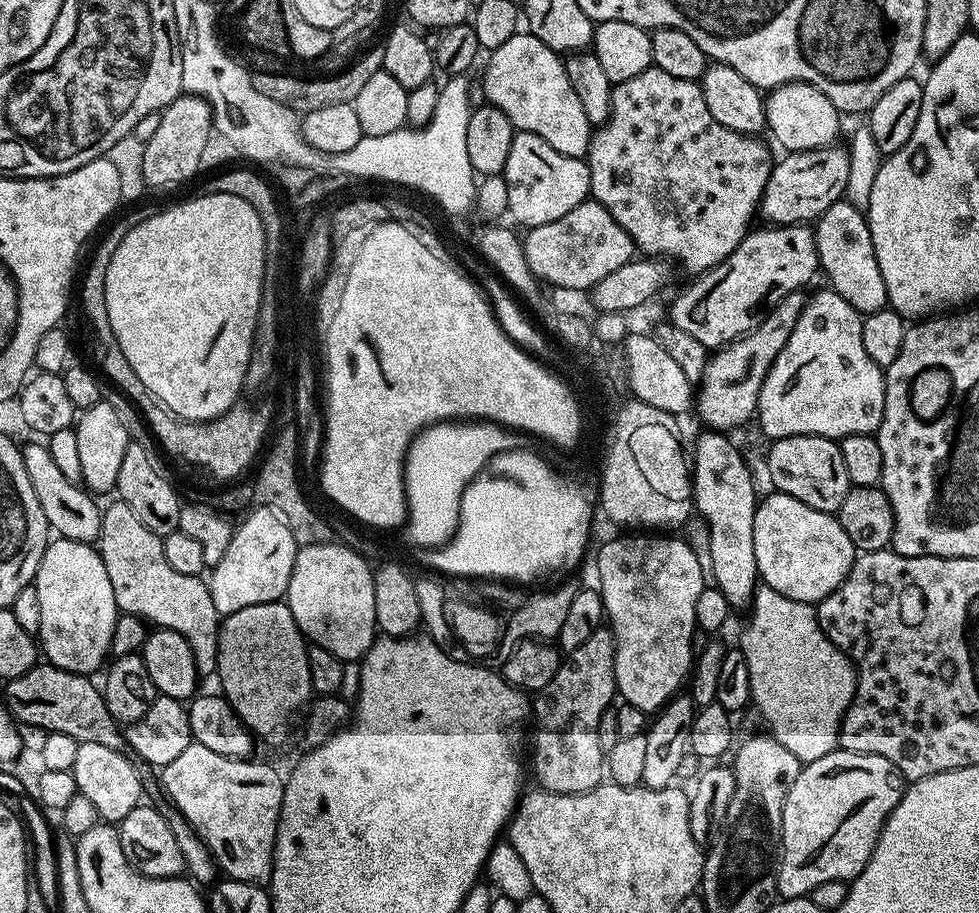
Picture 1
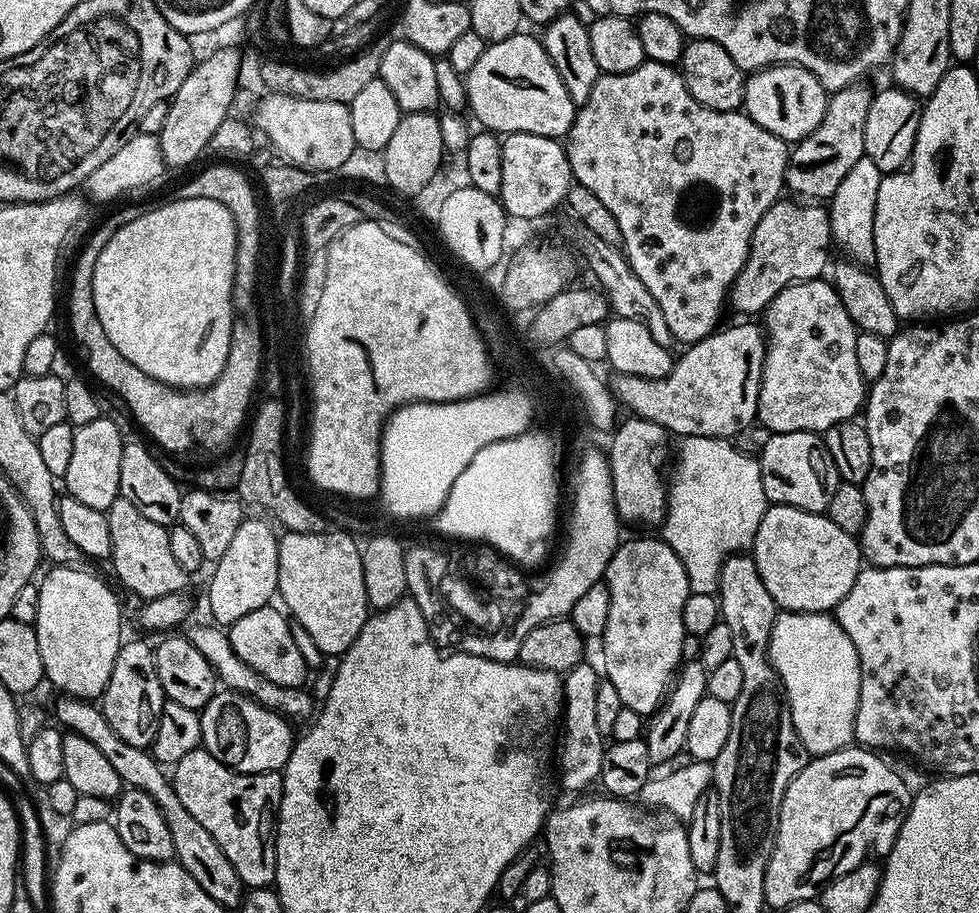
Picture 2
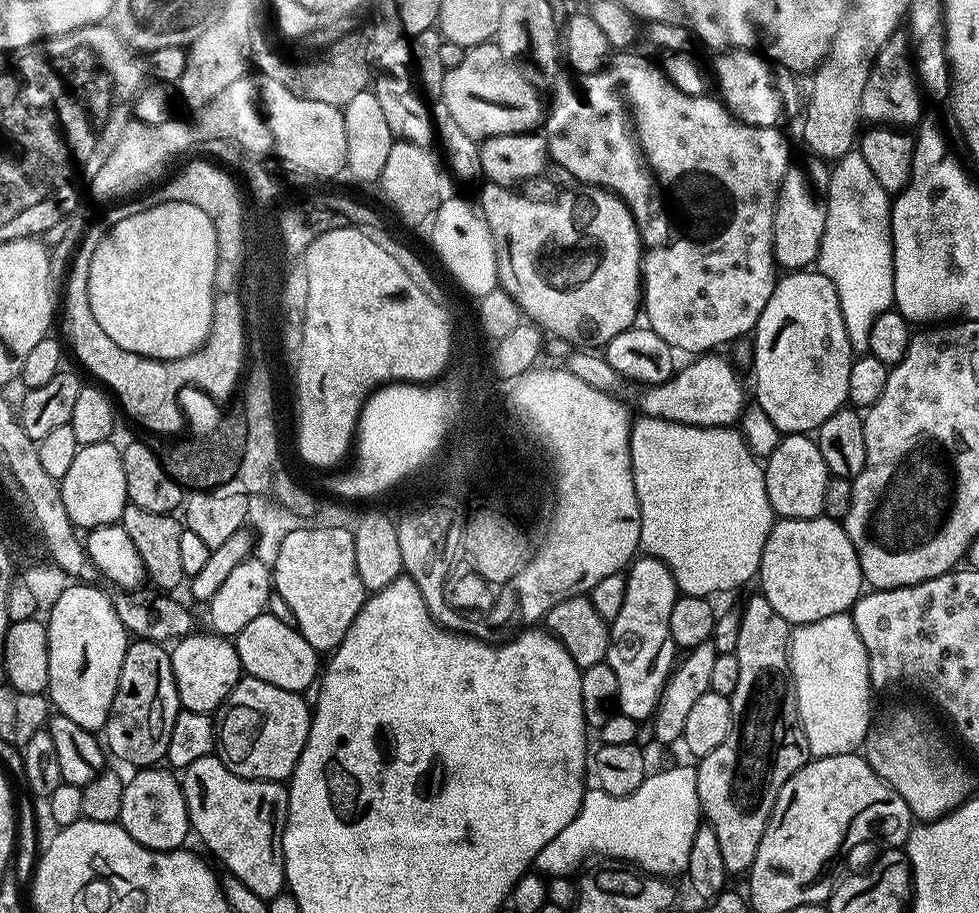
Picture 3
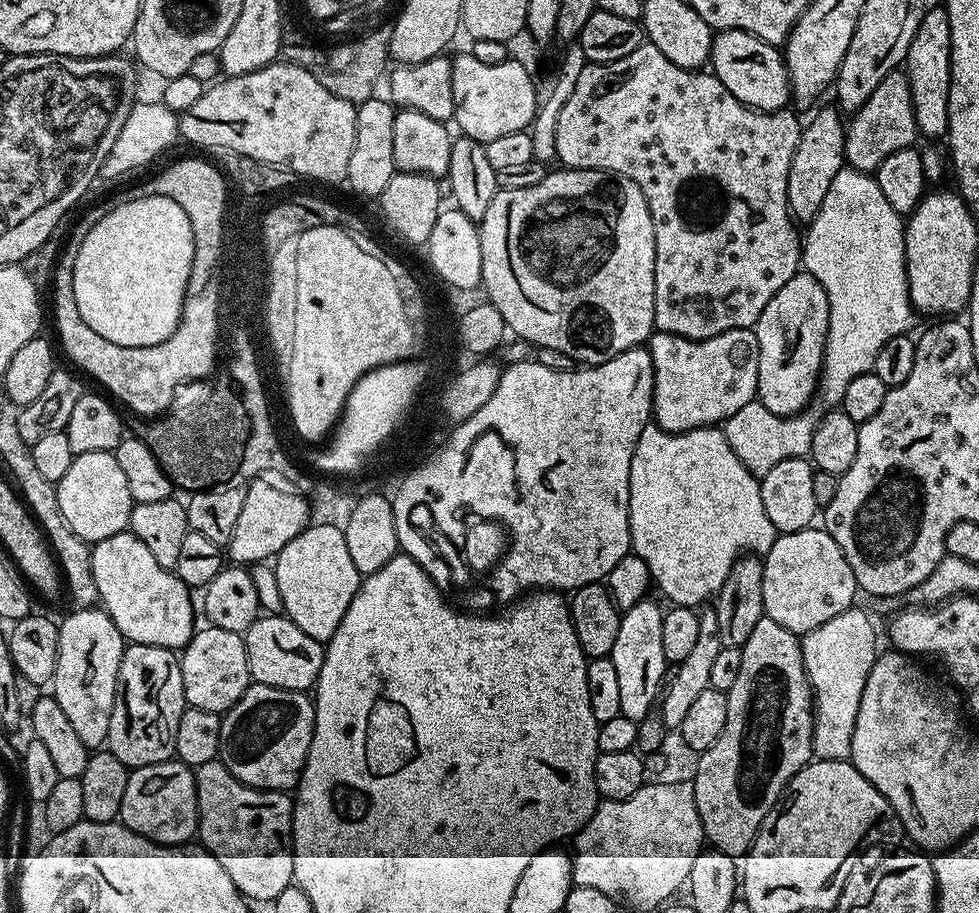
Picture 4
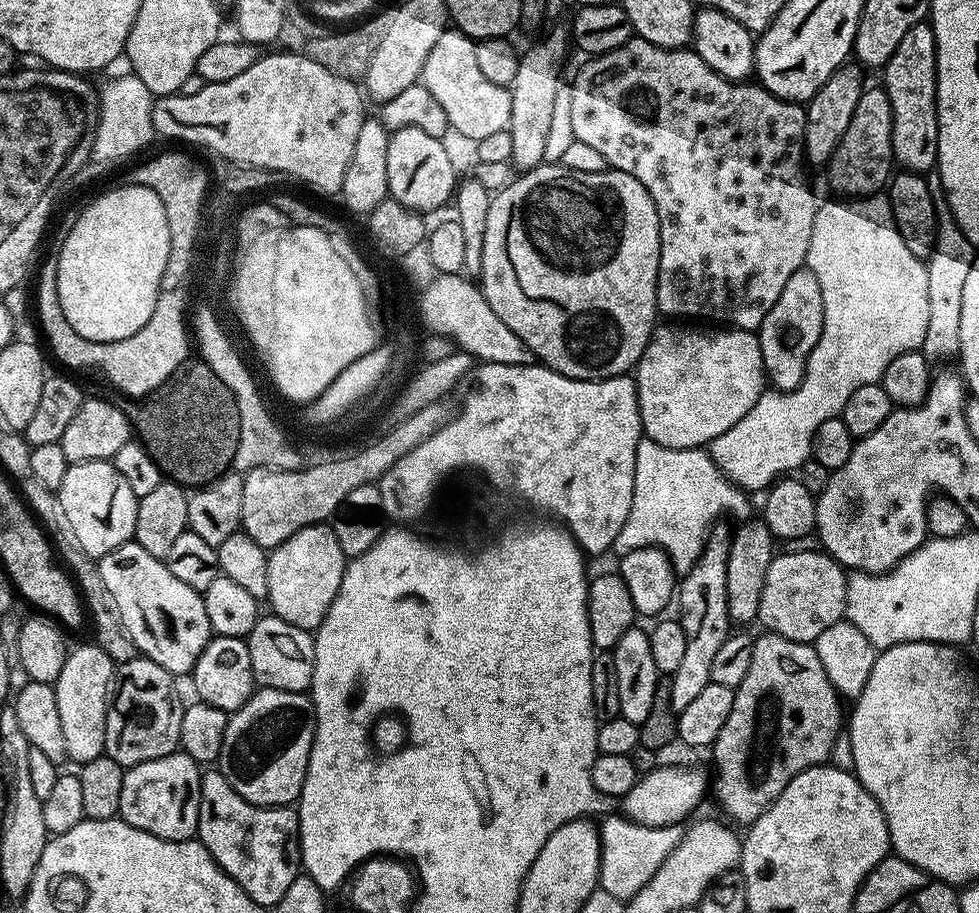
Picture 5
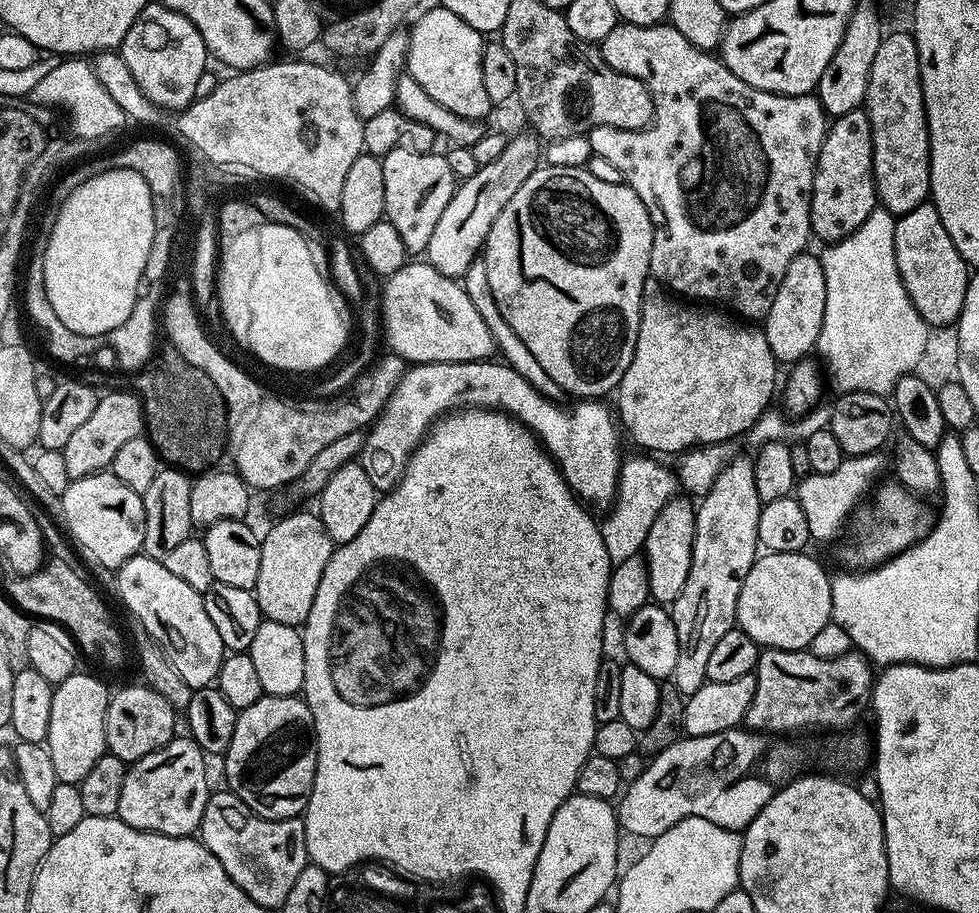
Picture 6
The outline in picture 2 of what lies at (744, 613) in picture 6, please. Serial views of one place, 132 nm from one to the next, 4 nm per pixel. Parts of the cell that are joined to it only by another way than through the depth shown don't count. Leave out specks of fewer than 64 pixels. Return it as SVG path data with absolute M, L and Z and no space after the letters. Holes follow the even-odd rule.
M774 504L768 507L750 549L758 574L777 609L785 612L831 613L850 594L862 567L857 537L834 526L827 514Z

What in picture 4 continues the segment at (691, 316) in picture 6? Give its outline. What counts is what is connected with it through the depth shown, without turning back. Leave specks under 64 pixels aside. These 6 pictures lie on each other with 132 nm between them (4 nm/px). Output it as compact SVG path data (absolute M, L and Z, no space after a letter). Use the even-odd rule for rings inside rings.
M751 328L726 330L705 340L691 340L656 330L650 337L650 351L654 366L652 414L656 425L667 432L689 432L695 428L719 425L738 414L742 406L757 399L758 338Z

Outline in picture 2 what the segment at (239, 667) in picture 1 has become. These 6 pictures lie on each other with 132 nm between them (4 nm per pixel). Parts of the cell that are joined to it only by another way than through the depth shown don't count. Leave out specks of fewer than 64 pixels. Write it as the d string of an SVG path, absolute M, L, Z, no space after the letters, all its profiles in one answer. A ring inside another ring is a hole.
M269 606L250 610L250 614L246 614L246 618L238 618L238 622L234 622L227 629L228 637L234 646L234 654L238 654L238 658L242 658L242 662L246 662L246 666L254 666L254 670L258 670L258 674L270 678L270 682L299 688L305 683L303 680L310 675L310 669L303 661L297 643L294 642L297 633L294 631L289 617L279 607L277 608Z

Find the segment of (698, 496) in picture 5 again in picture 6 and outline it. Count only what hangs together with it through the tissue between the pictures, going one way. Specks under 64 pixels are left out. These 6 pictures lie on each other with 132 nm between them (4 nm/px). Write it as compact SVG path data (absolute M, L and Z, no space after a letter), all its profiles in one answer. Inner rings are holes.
M640 455L644 456L625 459L621 463L616 499L607 513L609 516L600 524L600 533L606 542L606 554L610 554L613 565L626 562L626 558L637 555L643 549L646 534L650 534L650 526L654 526L654 518L658 518L658 510L662 510L662 506L666 506L666 502L678 492L676 473L669 465L667 468L659 464L656 461L659 459L651 455Z

